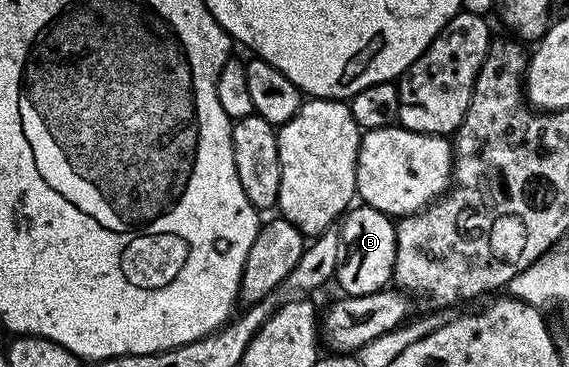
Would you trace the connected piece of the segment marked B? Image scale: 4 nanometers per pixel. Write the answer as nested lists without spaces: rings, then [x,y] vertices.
[[[359,203],[342,218],[342,225],[341,260],[337,270],[337,282],[344,289],[342,292],[348,297],[360,297],[388,288],[395,275],[397,259],[396,222],[387,214]]]

